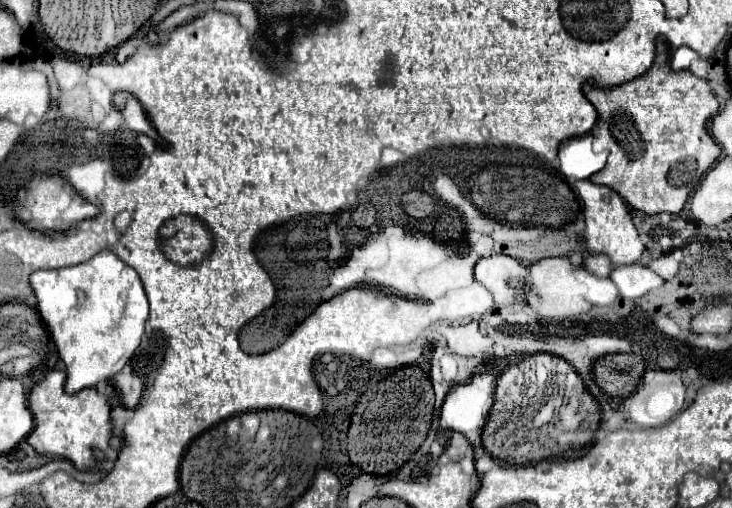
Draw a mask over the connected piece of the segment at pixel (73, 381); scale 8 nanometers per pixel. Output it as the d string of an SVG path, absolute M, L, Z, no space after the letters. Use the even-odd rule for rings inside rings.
M100 251L100 255L92 257L90 261L72 267L36 271L30 275L30 287L34 289L34 295L38 299L38 311L50 333L50 339L54 341L60 359L66 363L66 393L74 395L86 387L94 387L98 381L112 379L128 363L128 359L140 345L144 323L148 319L148 301L138 273L130 265L120 261L120 257L116 257L112 251ZM78 291L88 293L84 301L76 299Z

